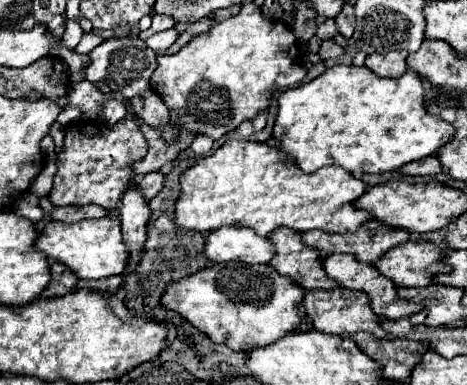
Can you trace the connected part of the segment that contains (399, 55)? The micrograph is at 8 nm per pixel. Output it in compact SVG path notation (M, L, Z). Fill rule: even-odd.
M388 52L388 54L370 54L366 58L366 66L378 74L378 76L388 76L388 78L396 78L402 76L406 72L406 56L408 52Z

